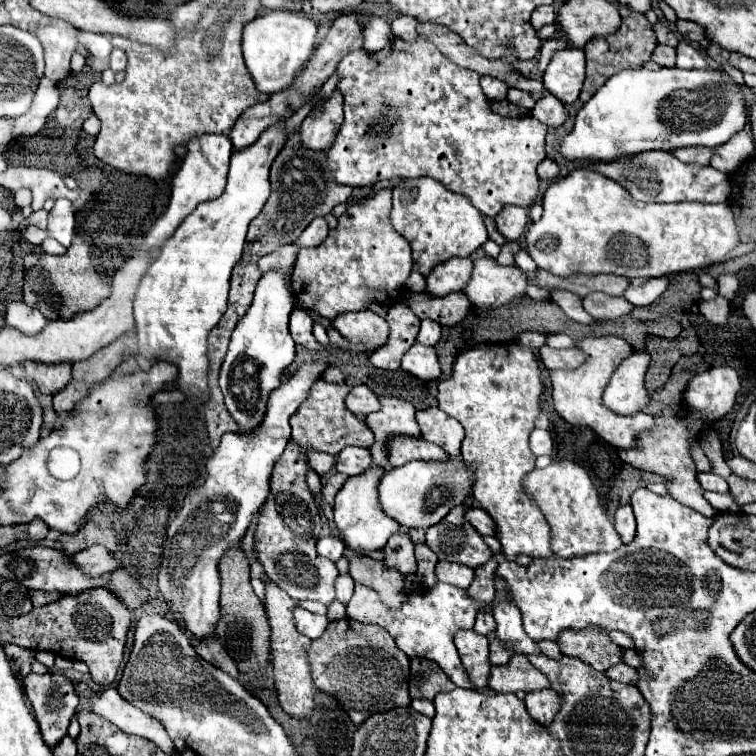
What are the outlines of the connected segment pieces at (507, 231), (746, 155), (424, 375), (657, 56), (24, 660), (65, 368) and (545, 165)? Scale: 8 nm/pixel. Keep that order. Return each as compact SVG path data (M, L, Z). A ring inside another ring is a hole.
M506 205L498 215L496 215L496 227L508 241L516 241L524 235L528 225L528 211L524 207L516 205Z
M744 127L740 129L730 141L726 141L722 147L712 149L712 159L710 165L720 171L734 171L742 161L750 159L754 153L754 143L750 129Z
M414 343L402 357L402 369L418 377L420 381L434 381L440 377L440 365L434 347Z
M658 45L654 49L652 59L658 65L662 65L662 67L674 67L676 65L676 49L674 47L668 47L668 45Z
M12 643L4 645L4 651L6 651L6 655L8 655L10 663L12 663L12 669L18 673L16 677L22 681L22 679L30 673L30 663L32 663L32 659L34 659L34 653L28 651L28 649L16 647L16 645L12 645Z
M24 363L26 379L42 393L42 395L56 395L70 383L70 363L56 363L56 365L42 365L42 363Z
M544 159L538 165L538 177L542 181L554 181L554 179L558 179L558 165L552 159Z

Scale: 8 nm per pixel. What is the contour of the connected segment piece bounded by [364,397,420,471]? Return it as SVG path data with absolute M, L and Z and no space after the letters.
M384 397L380 405L380 411L364 417L364 423L374 433L374 443L368 447L368 451L372 455L372 467L390 471L392 465L388 461L388 441L396 435L420 437L420 427L414 419L416 409L412 403L398 397Z

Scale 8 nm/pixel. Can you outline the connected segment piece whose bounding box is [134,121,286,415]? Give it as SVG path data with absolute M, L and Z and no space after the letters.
M284 121L280 125L272 125L262 133L262 137L250 145L248 149L236 151L230 161L228 171L228 183L224 193L218 199L200 203L176 229L176 233L166 241L162 247L158 259L148 267L146 275L142 277L142 283L138 287L136 299L134 299L134 319L136 319L136 333L138 333L138 355L148 361L166 361L178 367L178 379L174 385L186 393L184 401L184 413L192 415L196 413L194 399L204 405L210 399L208 389L208 333L218 325L222 313L226 311L228 303L228 289L230 289L230 275L236 263L242 257L242 247L246 239L246 231L250 221L260 213L266 199L270 197L270 183L268 183L268 171L278 155L278 149L286 143L284 135Z

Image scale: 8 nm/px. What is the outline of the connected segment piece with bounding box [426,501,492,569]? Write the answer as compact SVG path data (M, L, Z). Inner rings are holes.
M468 501L456 505L442 521L426 529L426 545L442 561L476 569L492 557L492 551L484 543L484 537L466 521L464 515L470 507Z

